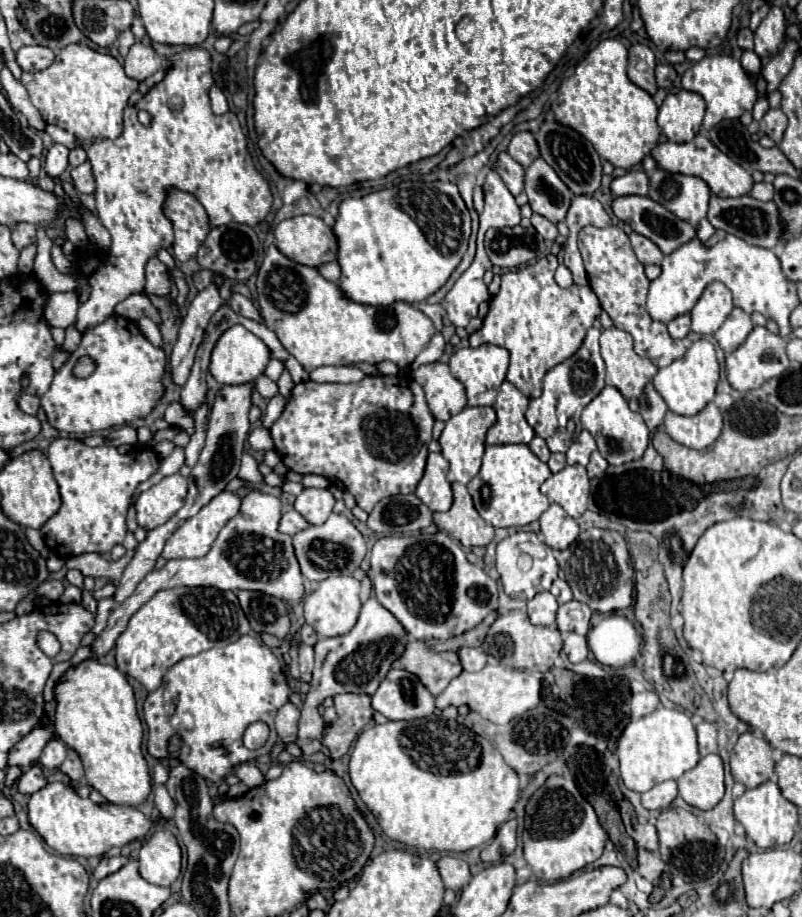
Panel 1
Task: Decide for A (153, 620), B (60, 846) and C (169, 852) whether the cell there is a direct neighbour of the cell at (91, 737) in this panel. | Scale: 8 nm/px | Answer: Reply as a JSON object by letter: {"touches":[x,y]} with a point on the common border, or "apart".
{"A":{"touches":[120,671]},"B":{"touches":[123,803]},"C":"apart"}

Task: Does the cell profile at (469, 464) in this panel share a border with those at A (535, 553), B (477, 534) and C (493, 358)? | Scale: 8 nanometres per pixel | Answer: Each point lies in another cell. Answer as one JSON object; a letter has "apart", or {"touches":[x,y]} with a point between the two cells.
{"A":"apart","B":{"touches":[459,482]},"C":{"touches":[480,405]}}

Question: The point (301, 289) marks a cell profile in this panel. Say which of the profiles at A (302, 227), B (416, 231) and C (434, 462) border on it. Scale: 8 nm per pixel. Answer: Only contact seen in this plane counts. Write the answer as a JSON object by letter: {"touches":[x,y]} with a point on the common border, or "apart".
{"A":{"touches":[292,259]},"B":{"touches":[362,303]},"C":"apart"}

